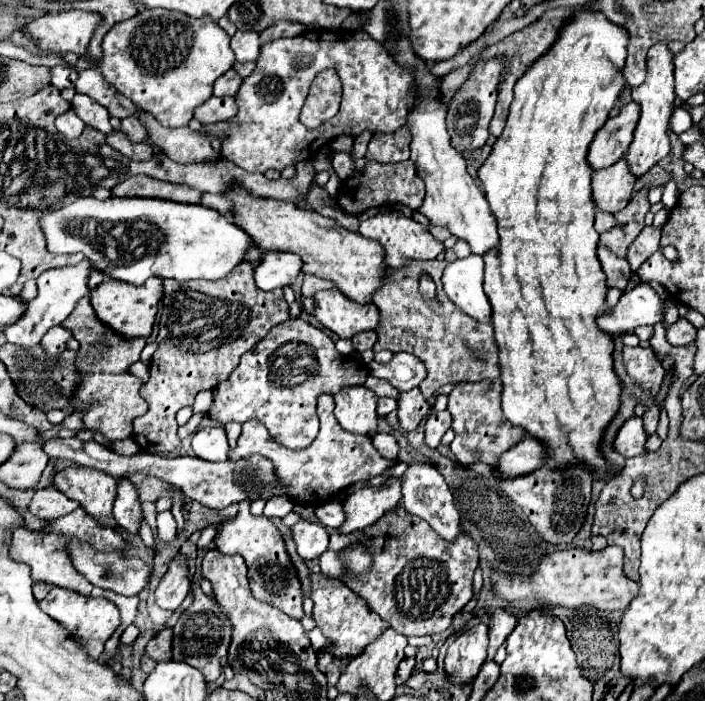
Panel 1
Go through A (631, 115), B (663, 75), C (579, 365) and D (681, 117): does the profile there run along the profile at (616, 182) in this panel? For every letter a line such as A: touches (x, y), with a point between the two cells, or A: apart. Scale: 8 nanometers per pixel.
A: touches (609, 165)
B: touches (629, 168)
C: touches (592, 191)
D: apart

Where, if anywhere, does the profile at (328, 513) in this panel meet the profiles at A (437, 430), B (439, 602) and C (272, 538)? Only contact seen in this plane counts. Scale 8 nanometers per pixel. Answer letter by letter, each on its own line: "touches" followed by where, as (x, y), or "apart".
A: apart
B: apart
C: apart

